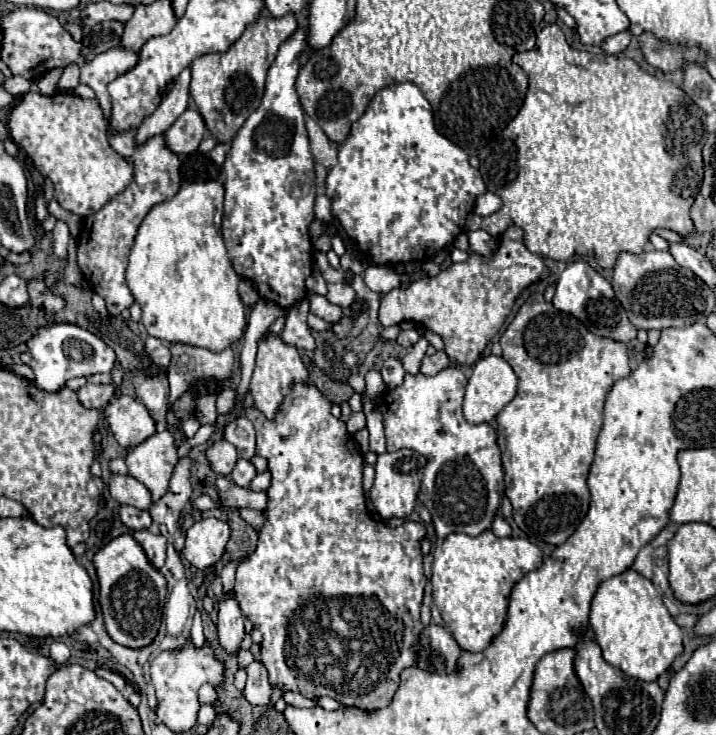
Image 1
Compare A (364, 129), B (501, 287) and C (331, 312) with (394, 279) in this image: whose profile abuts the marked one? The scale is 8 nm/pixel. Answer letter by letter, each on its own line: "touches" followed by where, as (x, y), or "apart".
A: touches (383, 264)
B: touches (392, 289)
C: apart

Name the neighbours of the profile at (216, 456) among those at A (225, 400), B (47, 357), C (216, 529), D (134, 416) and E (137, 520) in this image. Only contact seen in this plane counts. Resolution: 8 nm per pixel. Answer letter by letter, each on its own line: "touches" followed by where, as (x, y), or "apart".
A: apart
B: apart
C: apart
D: apart
E: apart

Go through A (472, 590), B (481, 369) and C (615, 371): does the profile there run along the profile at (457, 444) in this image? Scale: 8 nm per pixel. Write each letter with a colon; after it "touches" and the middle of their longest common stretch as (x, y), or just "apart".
A: touches (465, 533)
B: touches (462, 408)
C: touches (500, 461)

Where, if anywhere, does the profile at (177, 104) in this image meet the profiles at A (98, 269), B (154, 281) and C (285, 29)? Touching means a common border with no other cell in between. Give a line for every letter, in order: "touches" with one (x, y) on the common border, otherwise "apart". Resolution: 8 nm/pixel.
A: touches (146, 140)
B: apart
C: touches (189, 86)

